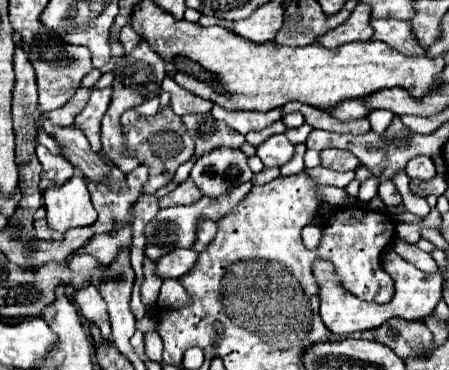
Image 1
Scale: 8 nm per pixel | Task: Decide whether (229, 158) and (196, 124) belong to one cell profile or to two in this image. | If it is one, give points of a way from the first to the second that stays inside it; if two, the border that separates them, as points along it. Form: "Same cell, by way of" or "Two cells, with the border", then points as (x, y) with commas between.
Two cells, with the border (199, 158), (203, 157), (206, 153), (210, 153), (210, 151), (213, 151), (216, 147), (224, 146), (232, 149), (240, 149)

